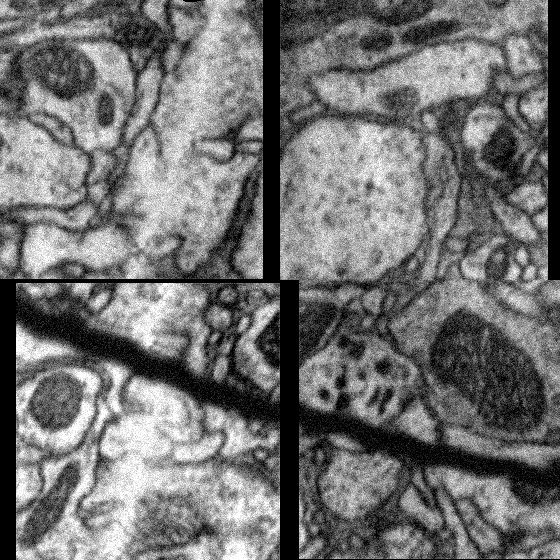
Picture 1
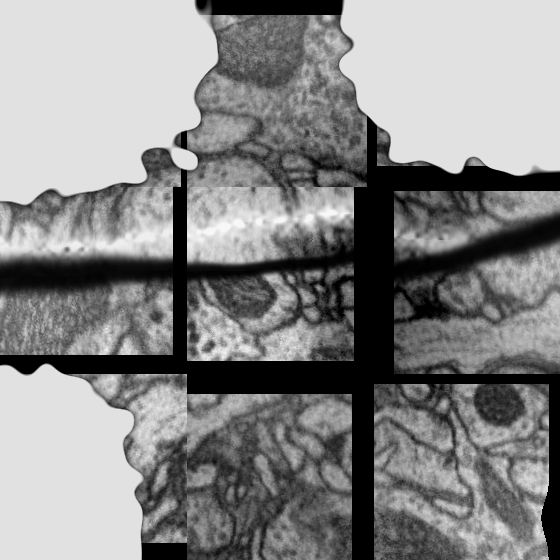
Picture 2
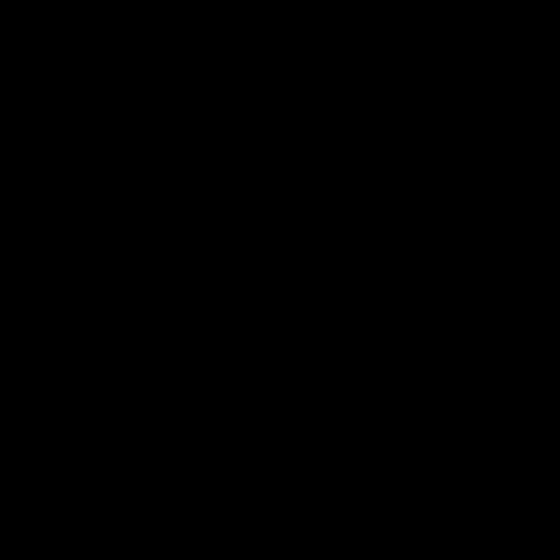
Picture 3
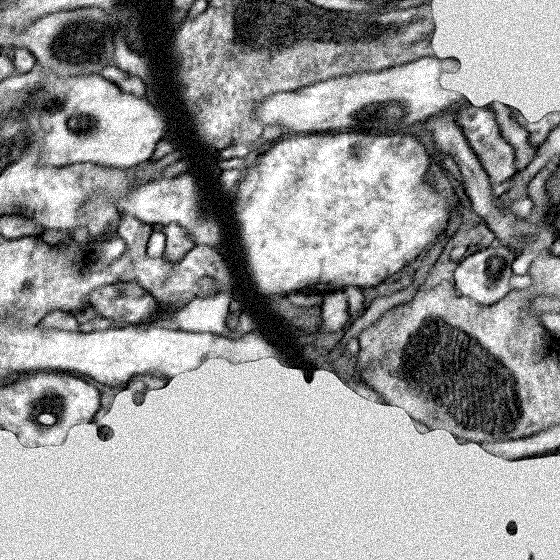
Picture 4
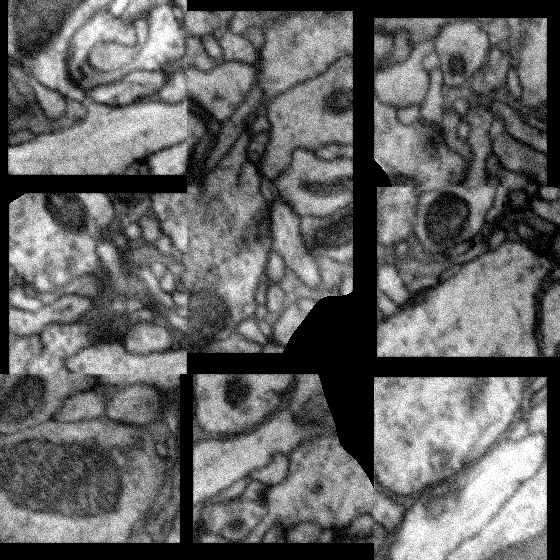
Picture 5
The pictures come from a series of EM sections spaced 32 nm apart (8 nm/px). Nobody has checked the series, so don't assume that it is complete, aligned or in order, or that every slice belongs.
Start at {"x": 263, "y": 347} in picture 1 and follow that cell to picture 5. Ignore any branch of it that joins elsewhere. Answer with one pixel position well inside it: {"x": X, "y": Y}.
{"x": 452, "y": 212}

